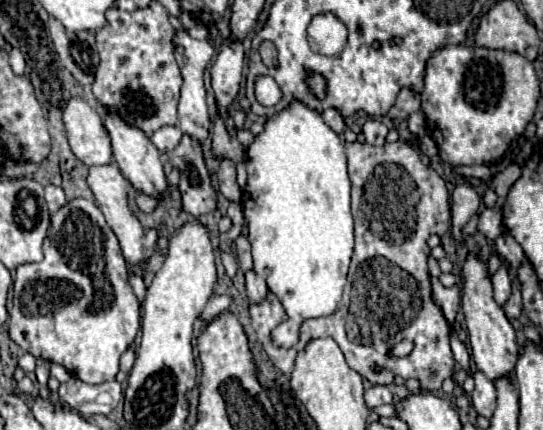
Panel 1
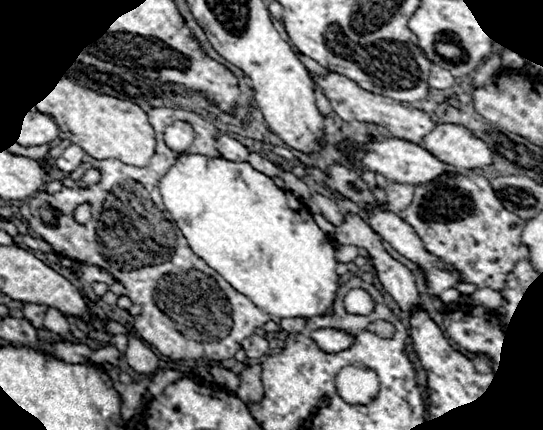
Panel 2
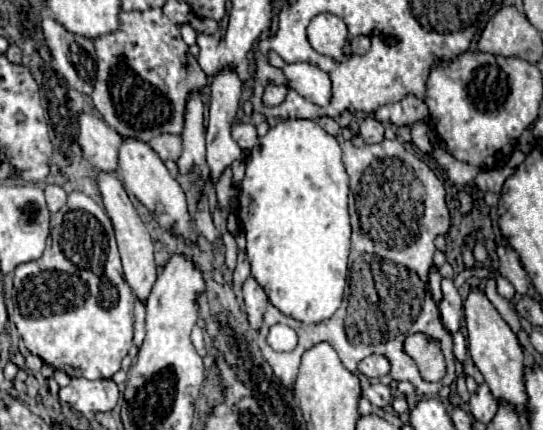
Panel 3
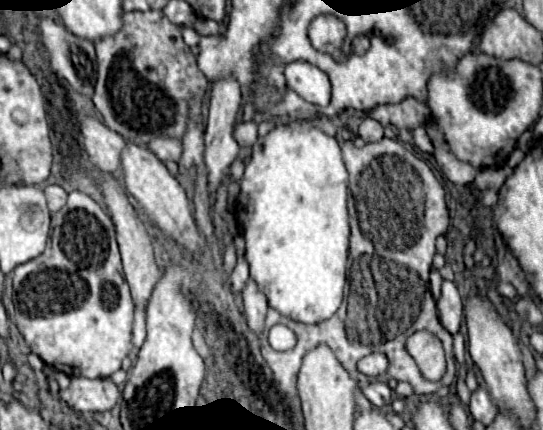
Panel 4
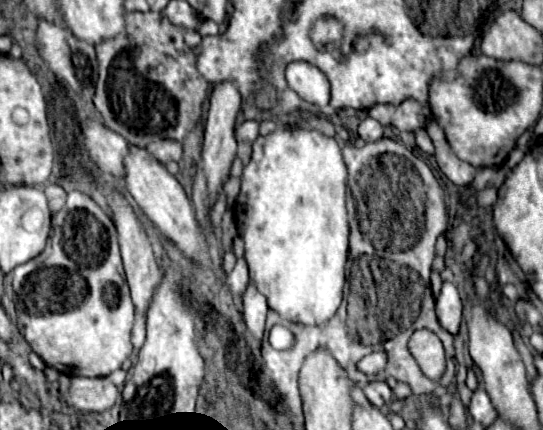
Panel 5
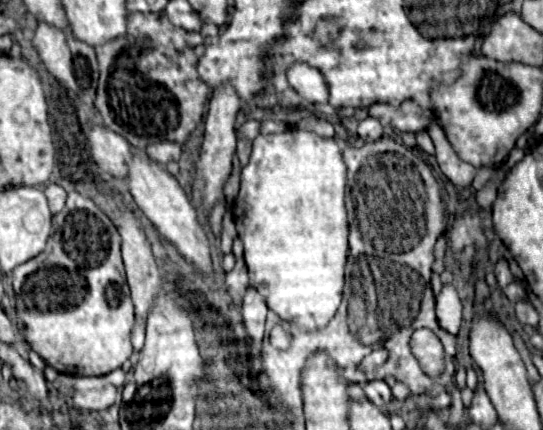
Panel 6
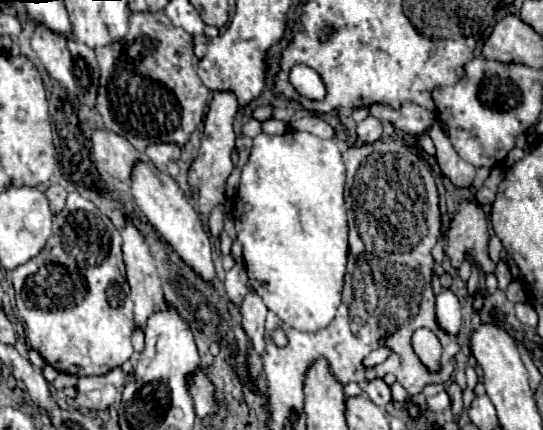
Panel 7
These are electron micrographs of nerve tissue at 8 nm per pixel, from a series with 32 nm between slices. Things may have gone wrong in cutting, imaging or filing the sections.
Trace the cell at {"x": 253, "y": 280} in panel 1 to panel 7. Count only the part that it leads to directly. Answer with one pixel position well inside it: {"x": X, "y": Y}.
{"x": 253, "y": 310}

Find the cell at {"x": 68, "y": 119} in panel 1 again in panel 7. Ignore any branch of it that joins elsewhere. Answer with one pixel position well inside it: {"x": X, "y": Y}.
{"x": 113, "y": 154}

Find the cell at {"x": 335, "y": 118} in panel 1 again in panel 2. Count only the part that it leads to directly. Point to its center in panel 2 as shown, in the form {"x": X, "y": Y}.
{"x": 294, "y": 325}

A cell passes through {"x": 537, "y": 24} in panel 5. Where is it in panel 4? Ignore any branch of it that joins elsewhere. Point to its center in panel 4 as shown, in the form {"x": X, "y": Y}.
{"x": 539, "y": 9}

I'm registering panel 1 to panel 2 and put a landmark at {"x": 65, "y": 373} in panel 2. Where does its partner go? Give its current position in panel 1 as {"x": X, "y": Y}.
{"x": 530, "y": 244}

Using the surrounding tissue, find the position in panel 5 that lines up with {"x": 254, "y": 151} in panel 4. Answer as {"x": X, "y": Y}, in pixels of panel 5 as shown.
{"x": 254, "y": 151}

